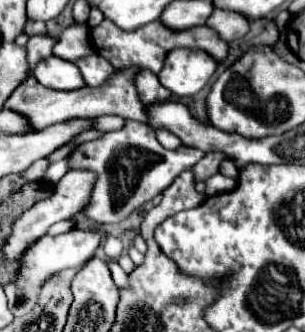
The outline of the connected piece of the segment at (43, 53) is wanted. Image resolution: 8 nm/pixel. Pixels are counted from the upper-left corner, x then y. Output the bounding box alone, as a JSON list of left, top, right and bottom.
[27,34,55,72]

